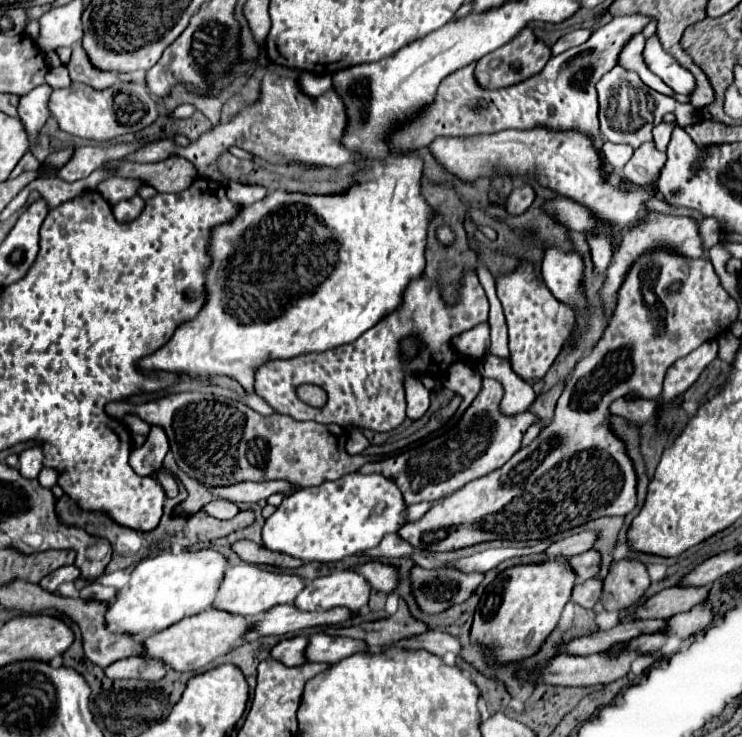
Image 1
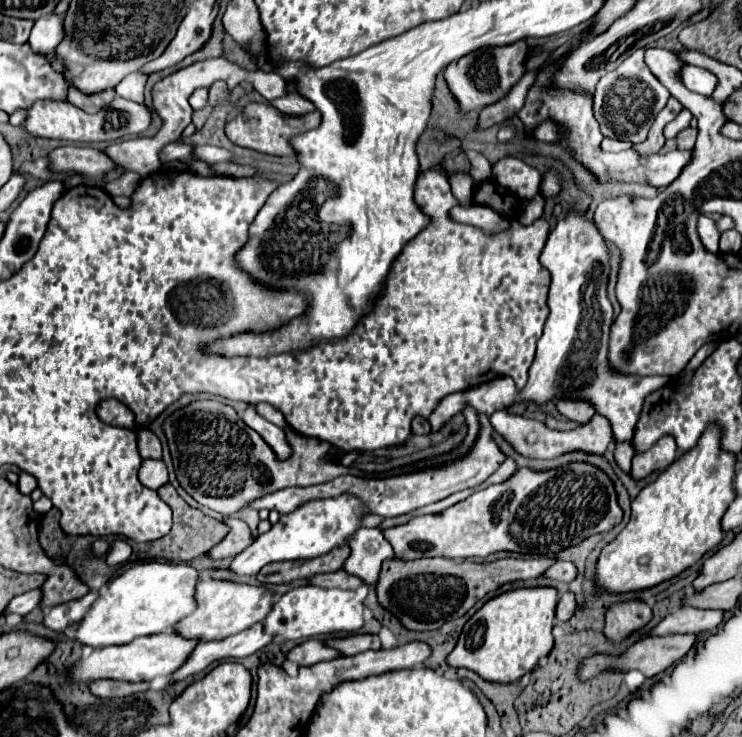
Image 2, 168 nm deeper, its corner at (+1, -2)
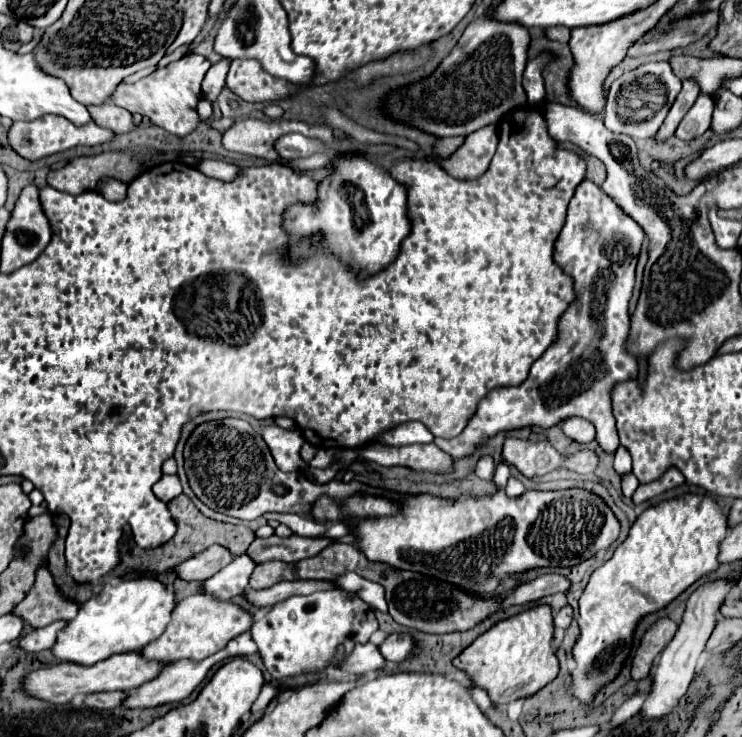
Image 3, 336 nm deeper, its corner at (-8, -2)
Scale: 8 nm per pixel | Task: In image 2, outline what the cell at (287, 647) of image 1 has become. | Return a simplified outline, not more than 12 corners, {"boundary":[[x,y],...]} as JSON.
{"boundary":[[310,638],[292,648],[288,660],[312,666],[342,654]]}

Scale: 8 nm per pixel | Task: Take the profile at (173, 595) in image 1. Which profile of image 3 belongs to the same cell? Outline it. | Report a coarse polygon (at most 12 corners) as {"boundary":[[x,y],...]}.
{"boundary":[[153,576],[109,582],[53,654],[89,666],[165,632],[175,592]]}

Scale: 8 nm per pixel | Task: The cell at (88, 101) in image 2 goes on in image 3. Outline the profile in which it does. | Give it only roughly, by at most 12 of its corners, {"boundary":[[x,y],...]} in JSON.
{"boundary":[[113,102],[87,106],[95,124],[125,134],[131,112]]}

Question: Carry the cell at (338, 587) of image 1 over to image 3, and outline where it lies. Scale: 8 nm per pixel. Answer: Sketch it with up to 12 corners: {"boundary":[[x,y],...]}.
{"boundary":[[345,590],[291,596],[251,636],[275,680],[317,672],[377,630]]}

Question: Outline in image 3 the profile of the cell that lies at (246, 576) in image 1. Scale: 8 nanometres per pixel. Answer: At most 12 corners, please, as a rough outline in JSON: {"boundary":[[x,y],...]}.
{"boundary":[[197,592],[183,598],[143,654],[203,658],[251,630],[239,604]]}

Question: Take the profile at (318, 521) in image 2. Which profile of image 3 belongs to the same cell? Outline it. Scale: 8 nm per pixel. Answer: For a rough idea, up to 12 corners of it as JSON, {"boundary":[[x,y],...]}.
{"boundary":[[233,558],[205,580],[205,592],[231,600],[247,588],[257,562]]}

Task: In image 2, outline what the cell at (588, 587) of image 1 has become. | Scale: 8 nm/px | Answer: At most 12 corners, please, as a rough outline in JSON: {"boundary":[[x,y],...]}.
{"boundary":[[562,594],[556,618],[566,622],[576,610],[574,594]]}

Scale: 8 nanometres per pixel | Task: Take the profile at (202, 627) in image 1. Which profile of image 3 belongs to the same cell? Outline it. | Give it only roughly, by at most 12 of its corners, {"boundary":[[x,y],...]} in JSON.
{"boundary":[[141,652],[31,672],[25,690],[53,704],[75,694],[135,692],[167,664]]}

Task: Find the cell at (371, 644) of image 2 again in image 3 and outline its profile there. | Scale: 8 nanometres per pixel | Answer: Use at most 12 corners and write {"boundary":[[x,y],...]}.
{"boundary":[[407,632],[391,634],[379,644],[385,660],[403,662],[413,650]]}

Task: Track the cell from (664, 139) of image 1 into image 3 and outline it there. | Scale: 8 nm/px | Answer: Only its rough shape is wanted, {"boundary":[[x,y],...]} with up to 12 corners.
{"boundary":[[701,94],[675,136],[693,140],[711,126],[713,98]]}

